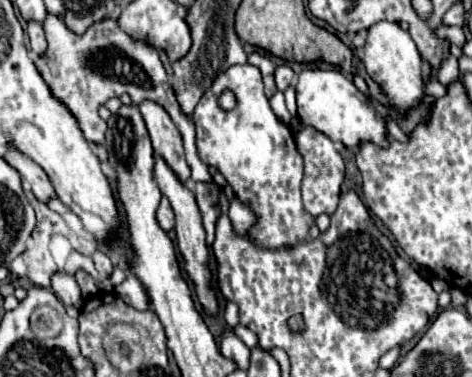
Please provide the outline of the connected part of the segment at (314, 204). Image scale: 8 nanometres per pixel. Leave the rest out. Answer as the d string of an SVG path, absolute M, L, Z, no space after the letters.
M303 127L297 135L295 135L295 143L297 149L305 161L305 175L303 175L303 205L305 209L317 217L321 213L331 215L337 209L337 201L339 201L339 189L345 177L345 165L343 159L339 155L339 151L335 149L333 141L323 135L321 131L317 131L315 127Z

